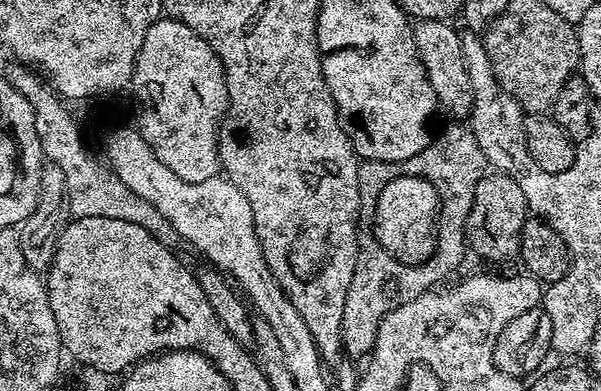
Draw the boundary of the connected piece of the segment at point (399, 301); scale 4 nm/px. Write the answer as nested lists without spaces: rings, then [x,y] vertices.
[[[448,122],[441,132],[439,129],[433,135],[422,154],[399,164],[381,163],[377,168],[380,168],[377,172],[365,171],[362,176],[363,183],[367,185],[367,195],[369,192],[372,198],[379,195],[381,186],[388,180],[402,175],[421,176],[433,184],[439,200],[435,218],[436,248],[429,259],[420,264],[402,264],[379,244],[371,227],[358,227],[358,262],[354,266],[354,278],[350,278],[346,310],[342,310],[342,342],[349,361],[363,361],[371,353],[378,338],[378,326],[390,310],[398,310],[398,306],[406,306],[406,302],[414,302],[414,298],[443,285],[443,280],[463,262],[474,190],[478,190],[478,182],[486,175],[482,146],[478,146],[478,138],[474,138],[471,127],[464,122]]]

